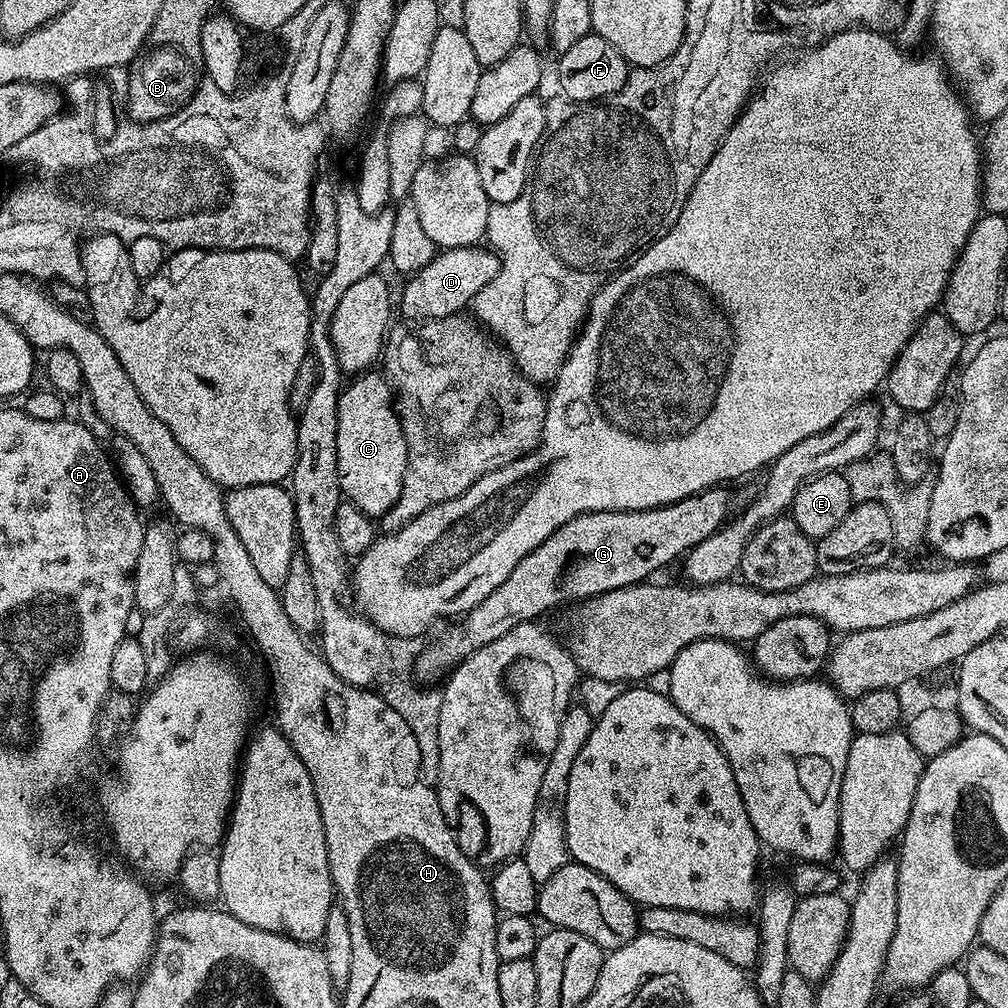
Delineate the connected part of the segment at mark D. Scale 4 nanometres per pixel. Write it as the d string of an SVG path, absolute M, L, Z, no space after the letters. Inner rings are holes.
M462 246L437 251L435 258L420 272L407 277L408 285L398 292L398 312L408 320L417 322L446 319L463 313L472 299L500 273L500 257L488 246Z

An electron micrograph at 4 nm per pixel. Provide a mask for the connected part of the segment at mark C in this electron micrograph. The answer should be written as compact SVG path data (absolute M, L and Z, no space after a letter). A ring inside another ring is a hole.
M369 370L349 379L343 385L338 402L338 482L341 497L358 506L358 510L367 516L383 516L402 494L406 460L407 442L394 407L394 391L388 377L379 371Z

